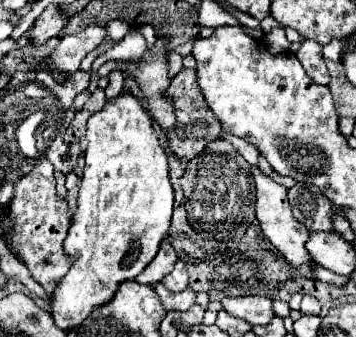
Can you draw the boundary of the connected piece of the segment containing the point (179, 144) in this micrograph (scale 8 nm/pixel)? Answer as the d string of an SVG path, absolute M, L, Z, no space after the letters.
M190 68L180 70L172 78L168 90L164 90L164 96L172 102L172 106L176 110L176 128L178 128L174 134L166 134L168 146L180 162L188 162L200 150L204 150L204 146L208 142L212 142L220 136L220 122L216 122L216 118L212 118L212 112L208 110L208 106L204 102L204 96L200 94L200 88L196 86L196 72L190 70Z

